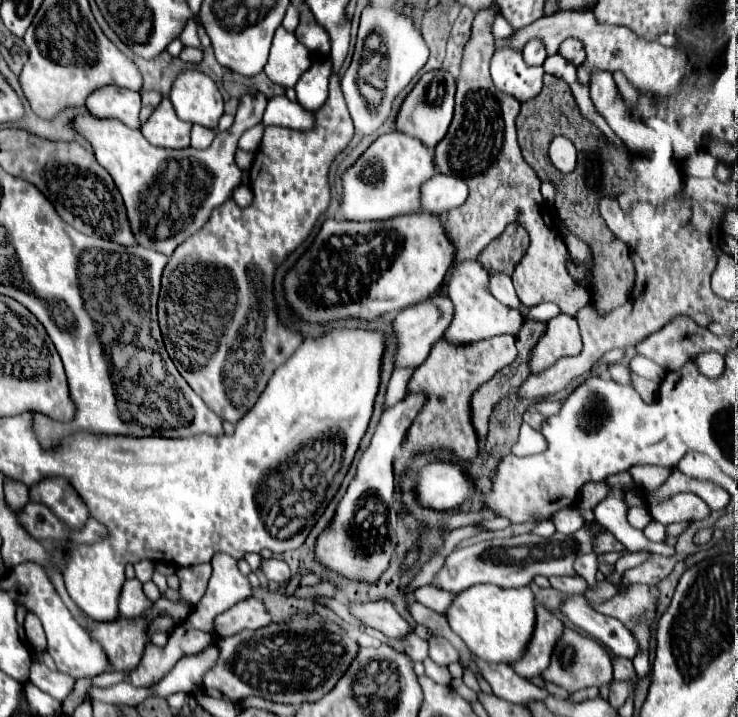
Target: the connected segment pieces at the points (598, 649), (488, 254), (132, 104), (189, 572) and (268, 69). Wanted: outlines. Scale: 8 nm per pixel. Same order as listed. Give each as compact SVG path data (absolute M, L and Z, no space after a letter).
M567 628L565 636L557 642L553 656L551 656L551 664L549 668L543 672L543 678L565 688L567 692L577 692L589 686L603 686L609 684L613 680L613 662L609 652L593 638L581 636L579 632Z
M509 224L505 232L495 238L481 254L479 262L487 272L499 272L499 274L513 274L515 264L523 256L523 240L525 240L525 250L529 244L527 232L519 224Z
M103 86L89 94L85 106L97 118L117 118L129 128L139 128L139 92L121 86Z
M197 564L197 566L187 566L187 568L177 568L177 576L181 580L181 596L189 600L189 604L197 604L205 590L207 582L211 578L211 564Z
M283 26L277 28L271 56L265 66L265 74L271 81L282 87L294 87L299 76L313 64L309 50L295 38L293 32L287 32Z

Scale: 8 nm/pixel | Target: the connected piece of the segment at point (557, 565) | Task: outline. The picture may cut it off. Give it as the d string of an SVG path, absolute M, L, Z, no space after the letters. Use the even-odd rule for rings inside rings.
M591 522L573 534L555 532L551 538L543 538L543 536L529 532L529 534L521 534L521 536L513 536L513 538L505 538L505 540L487 540L487 542L479 542L475 546L457 548L455 552L451 552L447 556L447 560L445 560L443 568L437 572L433 584L437 584L443 590L463 592L475 584L521 588L521 586L527 586L533 580L533 576L537 576L537 574L547 576L547 578L549 576L573 576L573 574L577 574L573 570L575 560L583 554L593 552L595 538L597 538L597 530L595 530L595 522ZM515 546L527 546L529 556L523 560L517 560L517 562L503 562L495 556L495 550L507 550L507 548L515 548Z

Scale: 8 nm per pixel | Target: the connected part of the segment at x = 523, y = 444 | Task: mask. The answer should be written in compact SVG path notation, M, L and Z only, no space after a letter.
M523 424L521 426L521 434L517 444L513 446L513 454L515 456L531 456L531 454L541 454L543 450L547 450L547 440L541 432L533 430L531 426Z

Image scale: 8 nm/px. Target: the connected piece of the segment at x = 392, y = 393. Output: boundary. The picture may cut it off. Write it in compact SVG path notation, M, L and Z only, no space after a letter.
M413 368L409 370L395 370L391 380L389 380L389 386L387 386L387 394L385 394L385 400L383 400L383 410L387 410L389 406L395 406L401 398L405 398L405 388L407 388L407 382L413 374Z

